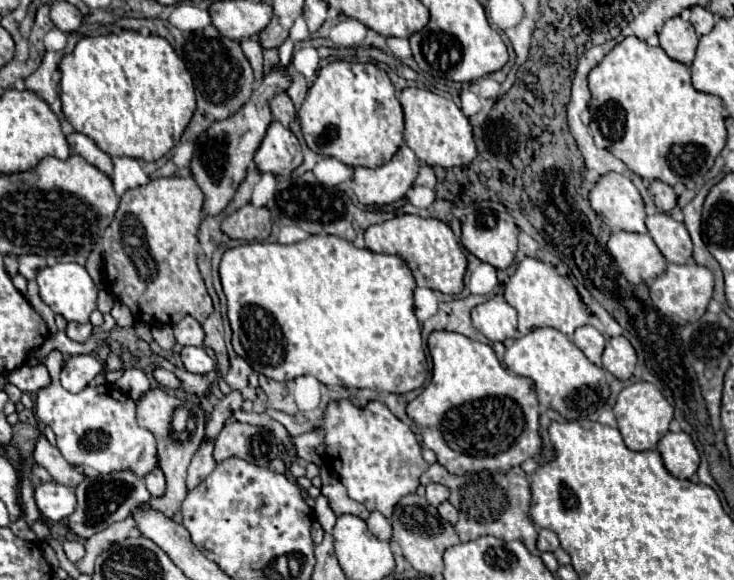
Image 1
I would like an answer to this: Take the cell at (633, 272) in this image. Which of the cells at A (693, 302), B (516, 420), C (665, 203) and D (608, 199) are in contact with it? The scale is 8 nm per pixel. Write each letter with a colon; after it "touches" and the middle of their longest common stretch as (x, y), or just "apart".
A: touches (660, 274)
B: apart
C: apart
D: touches (630, 231)

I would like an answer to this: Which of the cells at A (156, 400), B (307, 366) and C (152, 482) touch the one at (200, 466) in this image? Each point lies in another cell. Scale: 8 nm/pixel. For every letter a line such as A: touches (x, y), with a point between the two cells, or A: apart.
A: touches (189, 465)
B: apart
C: apart

